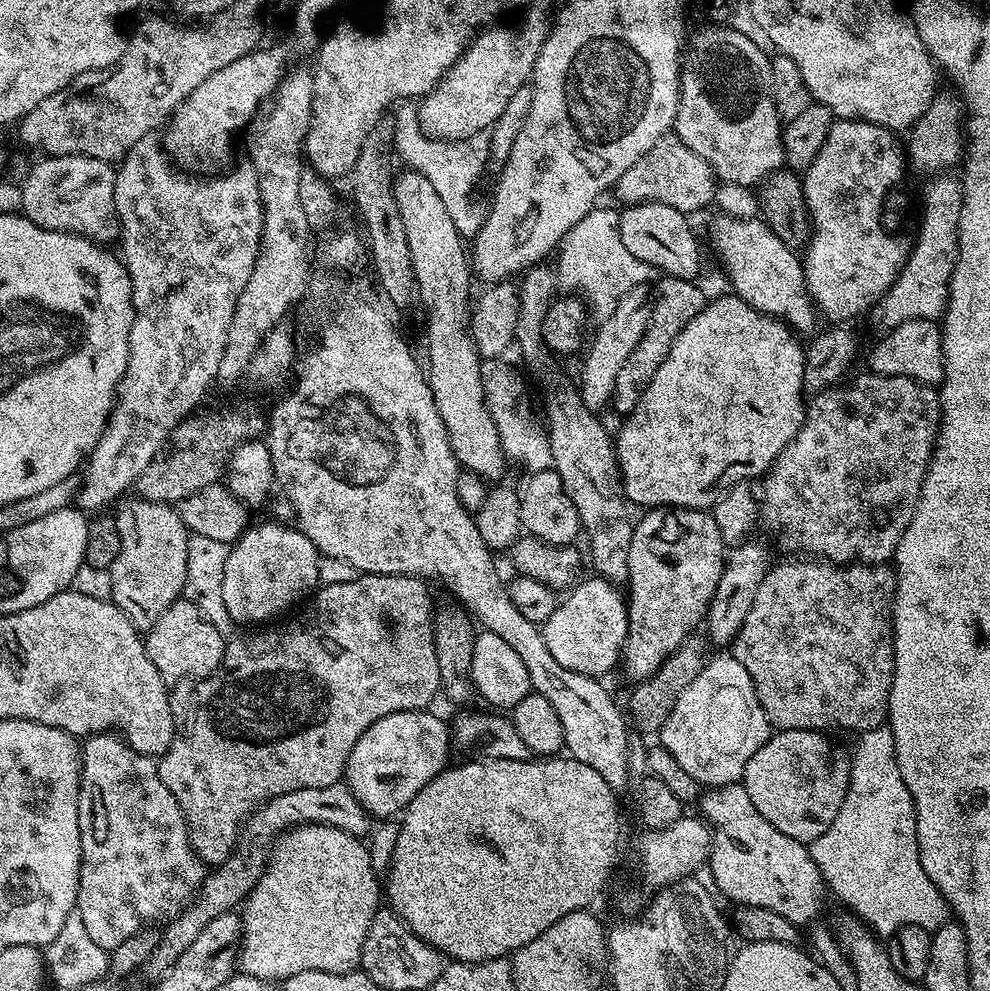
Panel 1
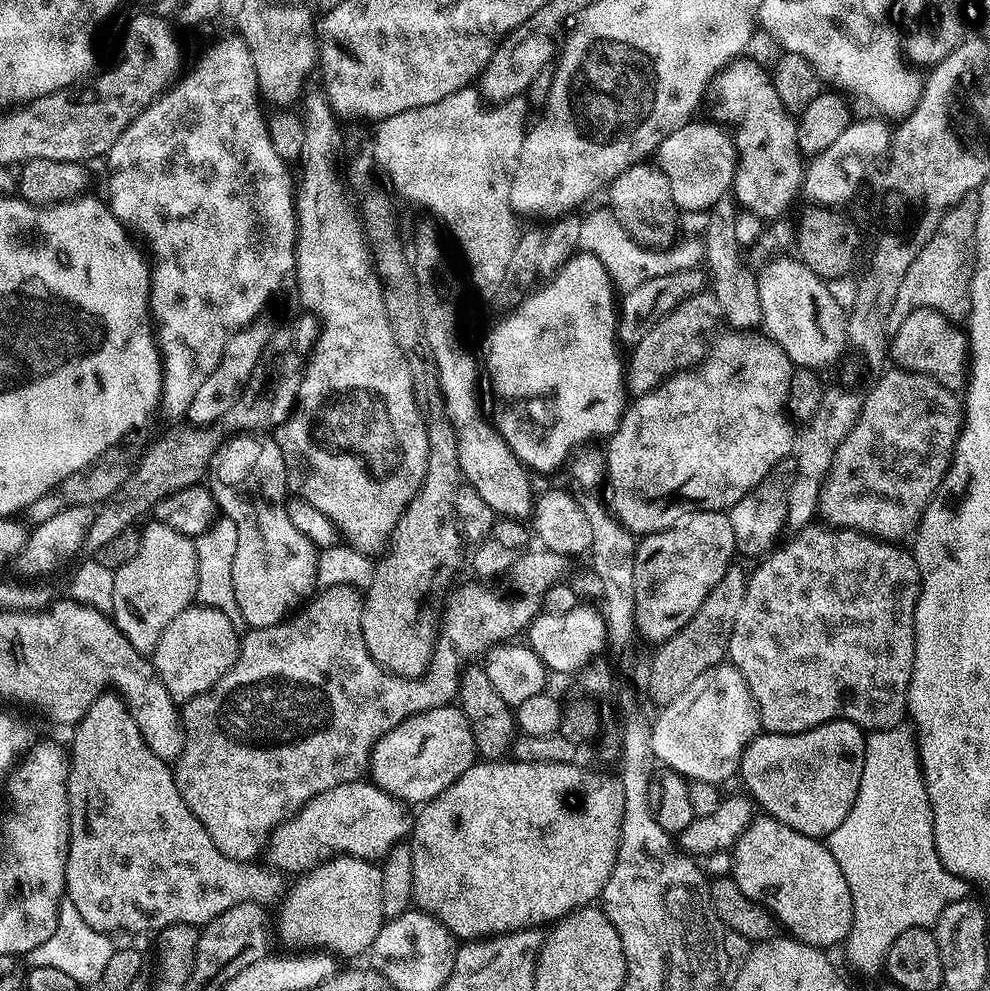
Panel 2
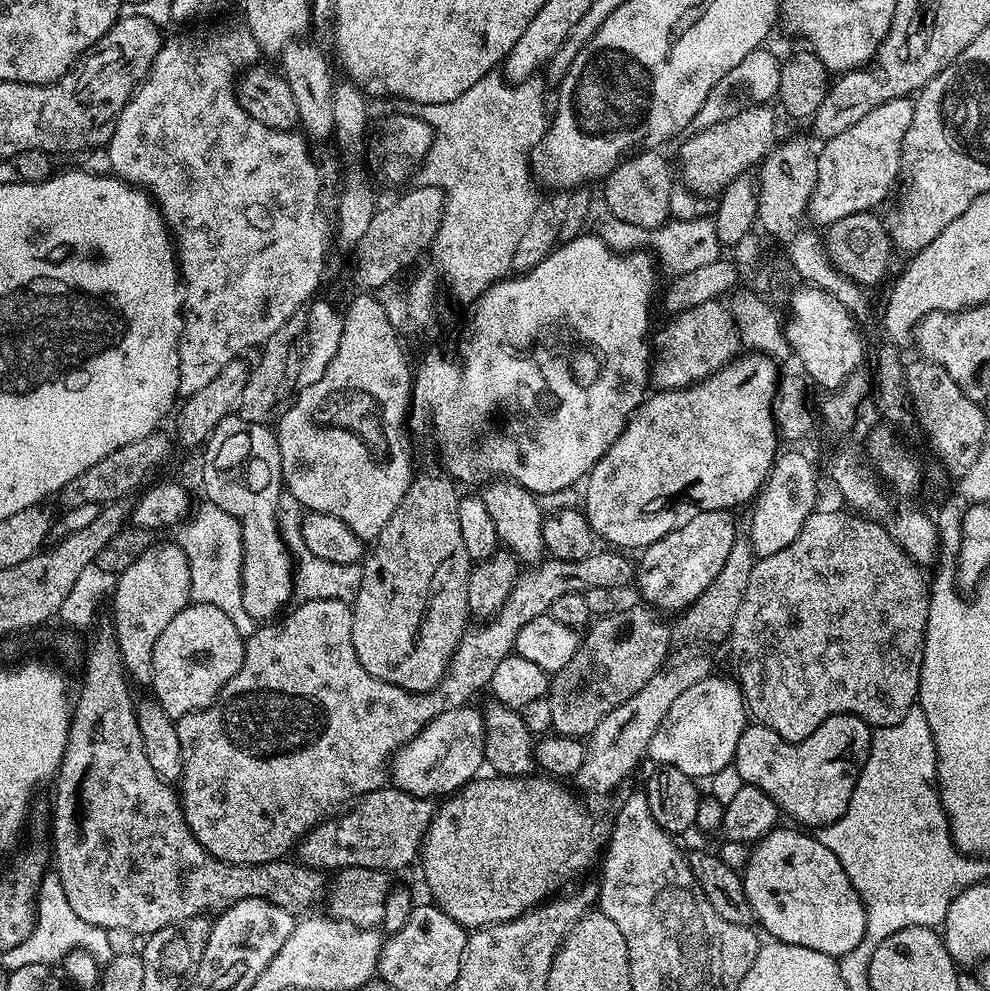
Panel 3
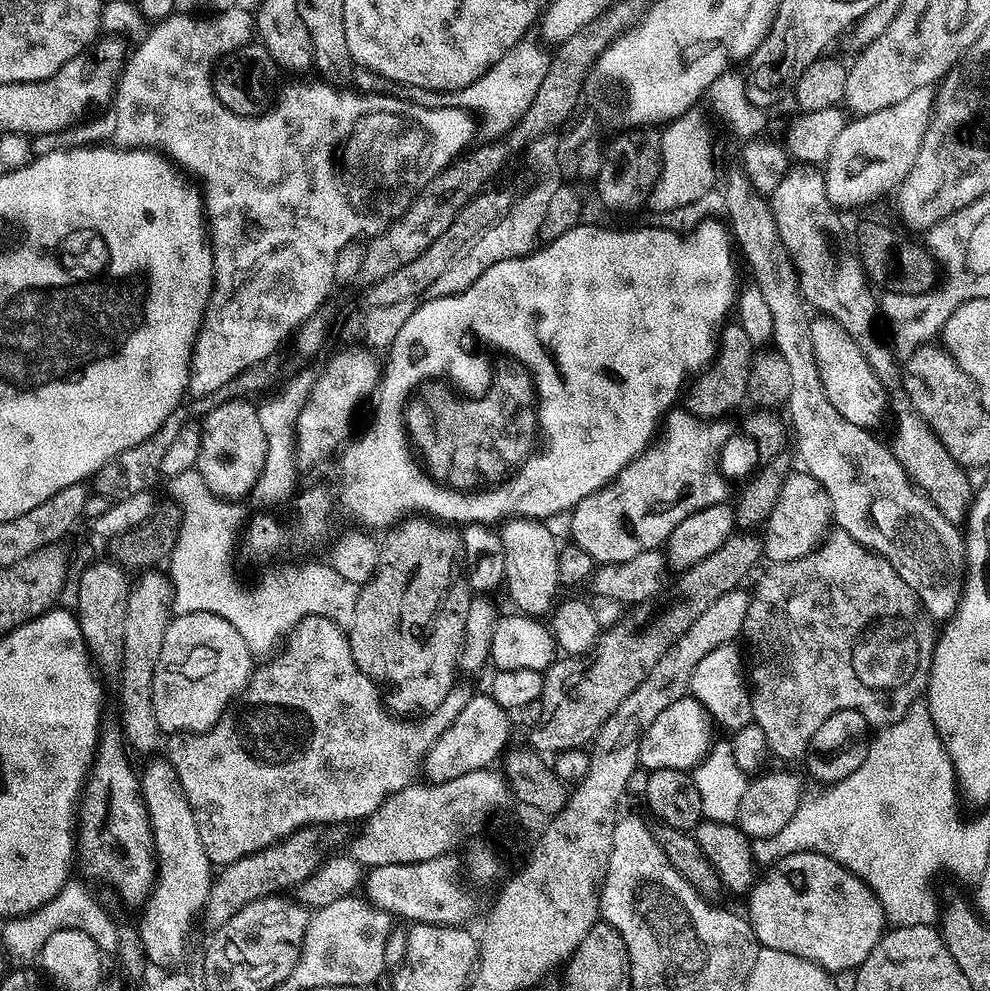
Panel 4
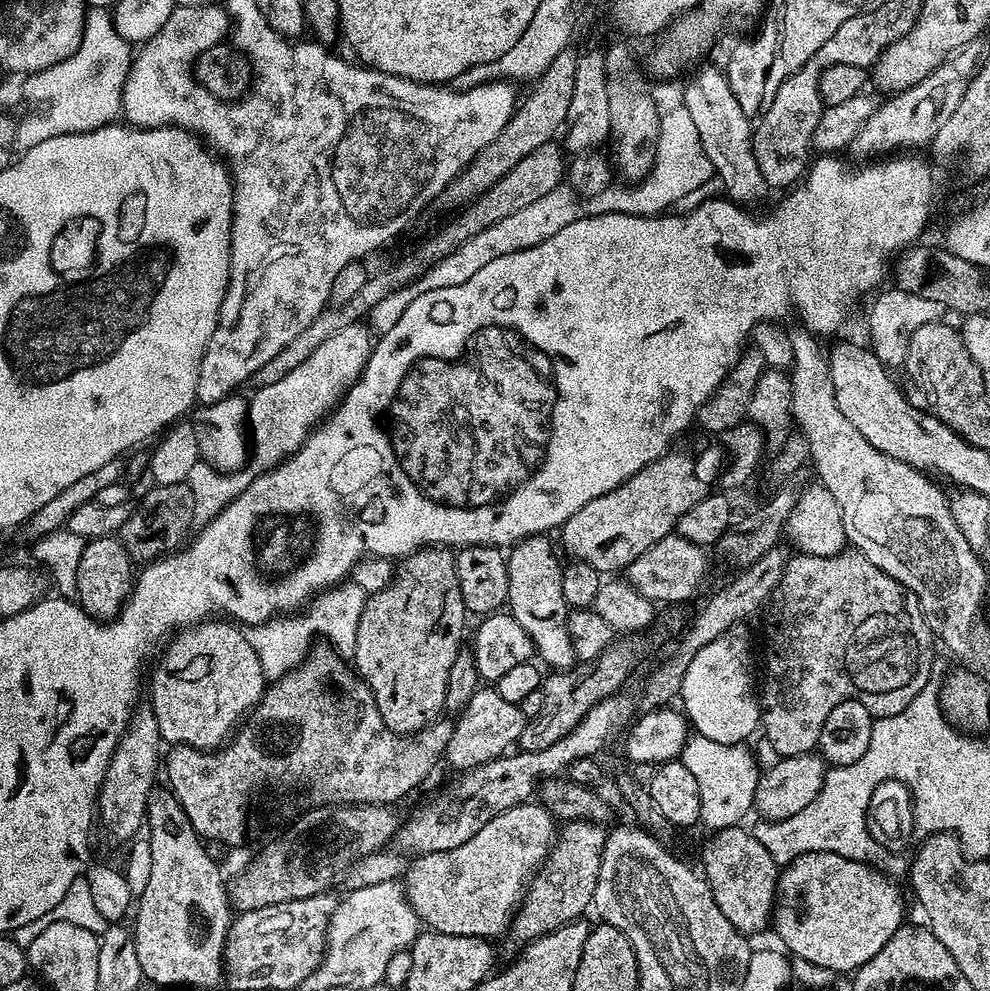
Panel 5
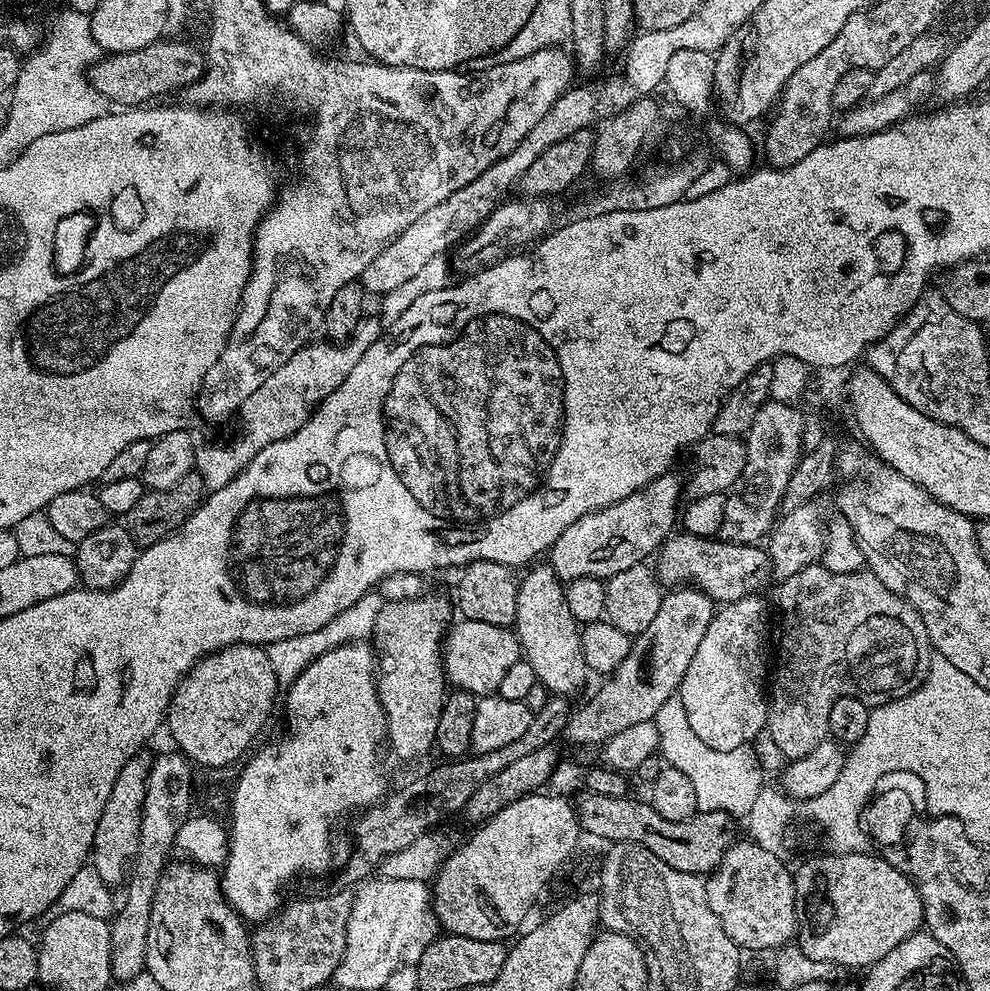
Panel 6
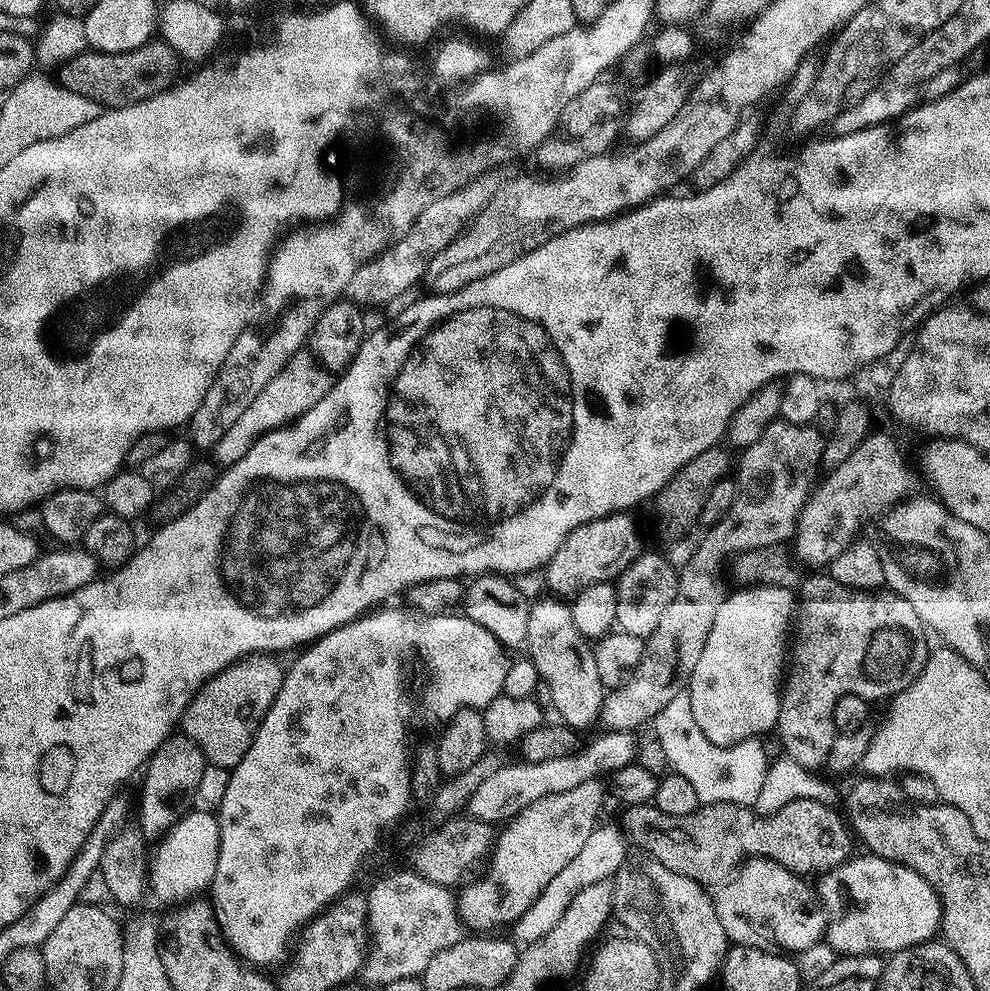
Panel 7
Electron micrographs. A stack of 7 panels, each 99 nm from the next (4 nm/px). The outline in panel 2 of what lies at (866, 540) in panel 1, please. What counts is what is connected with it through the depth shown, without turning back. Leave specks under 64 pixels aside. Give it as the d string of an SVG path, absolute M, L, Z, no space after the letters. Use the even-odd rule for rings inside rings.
M888 370L884 375L872 385L868 391L868 397L864 399L863 406L860 407L860 417L856 419L855 426L848 431L843 441L841 441L836 452L833 454L832 465L825 475L820 486L820 496L818 499L818 516L824 520L825 525L836 529L848 529L851 532L862 532L874 540L887 540L889 542L900 542L904 535L915 533L917 524L920 523L920 516L924 513L924 508L932 500L932 495L938 490L942 478L948 469L948 463L952 461L952 452L956 449L956 439L960 436L960 425L962 423L962 404L957 393L952 392L946 386L942 386L934 378L926 374L917 372L905 372L903 370Z

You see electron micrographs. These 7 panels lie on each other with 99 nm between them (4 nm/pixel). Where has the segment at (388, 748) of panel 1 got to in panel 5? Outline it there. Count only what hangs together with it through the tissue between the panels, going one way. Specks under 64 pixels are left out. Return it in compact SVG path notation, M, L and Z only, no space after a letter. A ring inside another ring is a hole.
M481 686L476 689L474 698L470 698L470 702L453 723L450 742L444 751L446 761L448 760L450 767L457 768L457 773L463 774L486 762L497 760L519 741L525 723L518 704L506 702L506 698L502 698L495 687Z

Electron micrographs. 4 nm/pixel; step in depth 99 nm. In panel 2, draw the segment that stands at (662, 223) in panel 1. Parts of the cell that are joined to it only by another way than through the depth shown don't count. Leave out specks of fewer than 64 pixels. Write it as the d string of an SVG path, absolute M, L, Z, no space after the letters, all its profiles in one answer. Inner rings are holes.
M648 162L630 166L606 189L607 207L618 222L645 248L670 248L678 239L678 209L670 194L670 182L659 167Z

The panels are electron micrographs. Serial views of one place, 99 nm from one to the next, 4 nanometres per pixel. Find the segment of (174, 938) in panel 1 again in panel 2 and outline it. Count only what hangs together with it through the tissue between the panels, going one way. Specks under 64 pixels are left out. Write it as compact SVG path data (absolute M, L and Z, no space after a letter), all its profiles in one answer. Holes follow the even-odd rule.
M367 779L342 782L310 797L294 815L278 824L268 835L262 856L268 859L267 867L281 874L309 872L337 854L376 862L411 833L413 821L407 811L404 801L396 800Z

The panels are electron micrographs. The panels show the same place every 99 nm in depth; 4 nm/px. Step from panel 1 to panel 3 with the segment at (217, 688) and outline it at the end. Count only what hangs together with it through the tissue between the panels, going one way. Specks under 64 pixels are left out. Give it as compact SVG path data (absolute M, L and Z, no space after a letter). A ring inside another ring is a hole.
M616 550L600 551L593 551L591 556L581 560L545 558L539 564L529 567L516 581L514 588L510 590L510 596L506 598L500 613L492 617L491 620L476 626L480 628L472 626L465 631L463 638L460 639L460 645L456 648L456 653L450 658L448 672L438 682L438 686L434 686L428 692L408 692L390 682L374 678L374 674L370 674L366 670L366 666L362 666L362 662L358 662L358 654L354 654L354 642L352 641L352 605L347 599L330 597L312 600L308 598L304 600L305 604L298 605L289 616L286 616L287 614L281 615L275 622L268 622L257 627L255 632L245 639L244 657L238 674L234 674L234 678L230 678L230 682L226 682L226 686L222 686L222 690L216 696L216 703L197 712L181 716L176 720L178 742L182 742L182 774L178 781L178 795L188 829L192 831L194 838L198 838L198 842L202 842L202 846L213 858L224 860L228 864L265 864L285 859L291 853L288 851L291 848L293 851L303 840L304 835L315 828L321 820L331 817L341 806L351 805L360 797L385 787L390 780L390 761L394 753L406 742L413 740L431 720L438 718L438 714L446 714L446 710L463 708L471 701L468 700L471 696L476 695L483 688L485 691L491 685L494 670L498 670L498 662L502 662L502 658L513 655L516 635L518 630L522 630L522 626L526 626L526 622L547 614L552 603L557 598L562 598L562 594L586 593L595 588L617 590L616 588L622 587L623 584L631 585L634 580L633 561L628 561L624 557L627 555Z

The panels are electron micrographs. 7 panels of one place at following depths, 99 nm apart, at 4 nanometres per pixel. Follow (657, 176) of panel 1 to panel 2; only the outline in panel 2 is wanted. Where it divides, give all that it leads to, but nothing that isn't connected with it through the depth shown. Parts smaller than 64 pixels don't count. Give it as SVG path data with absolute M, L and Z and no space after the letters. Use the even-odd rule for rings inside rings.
M715 122L696 123L683 124L665 136L654 153L655 163L660 172L666 174L670 194L681 213L708 212L718 198L731 193L732 179L736 173L738 153L733 137Z

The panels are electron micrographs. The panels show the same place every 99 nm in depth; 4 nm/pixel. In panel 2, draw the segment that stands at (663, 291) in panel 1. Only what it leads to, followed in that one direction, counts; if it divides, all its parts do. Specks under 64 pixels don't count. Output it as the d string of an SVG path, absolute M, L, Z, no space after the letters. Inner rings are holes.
M710 290L694 293L690 297L686 297L680 304L674 306L674 310L670 310L662 317L657 324L650 330L650 334L646 334L646 338L642 338L642 342L631 345L630 352L632 357L626 360L626 388L633 397L646 394L650 390L654 390L663 380L669 376L676 375L686 368L693 367L702 360L706 354L706 340L704 344L704 335L715 326L721 323L720 307L718 306L718 298Z

